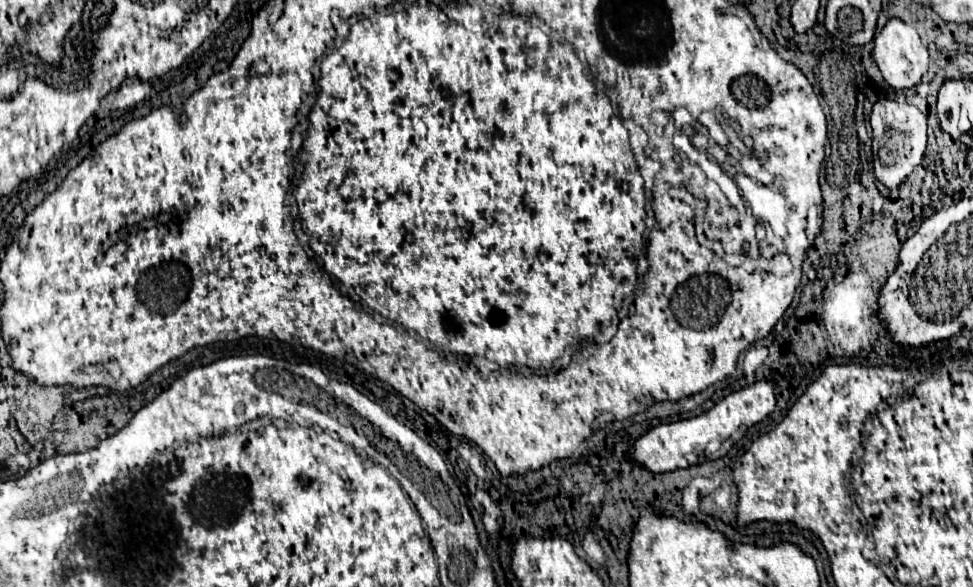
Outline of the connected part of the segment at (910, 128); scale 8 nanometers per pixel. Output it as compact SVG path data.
M881 98L875 102L869 116L873 128L873 172L875 178L887 188L897 188L911 170L923 160L927 148L927 118L921 110L907 102Z

